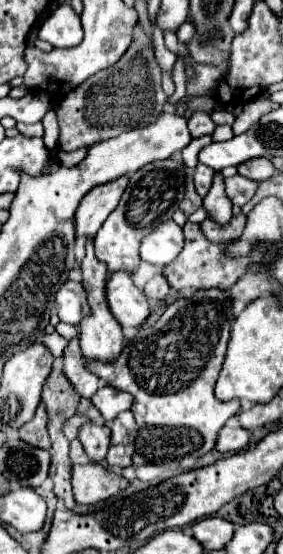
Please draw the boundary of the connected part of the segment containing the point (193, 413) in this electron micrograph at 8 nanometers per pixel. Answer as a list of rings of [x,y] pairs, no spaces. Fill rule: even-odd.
[[[208,288],[196,290],[190,298],[180,298],[166,306],[162,316],[150,328],[140,328],[140,334],[126,342],[116,362],[88,362],[88,368],[106,380],[110,386],[130,392],[134,396],[132,412],[136,418],[134,450],[150,464],[162,464],[166,460],[180,462],[184,456],[200,458],[216,446],[216,438],[226,420],[240,410],[240,400],[220,402],[214,396],[214,384],[220,374],[226,344],[230,338],[230,326],[234,322],[232,300],[226,290]],[[176,428],[190,428],[196,432],[176,432]]]

